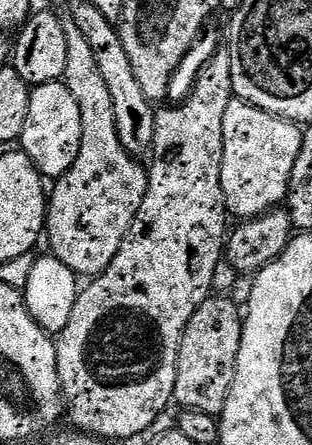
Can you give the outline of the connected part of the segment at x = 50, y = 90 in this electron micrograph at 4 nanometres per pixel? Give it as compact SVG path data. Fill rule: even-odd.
M56 82L32 87L29 114L21 137L21 148L30 156L40 173L47 178L65 175L81 150L82 138L83 115L77 98L73 98L66 83Z

